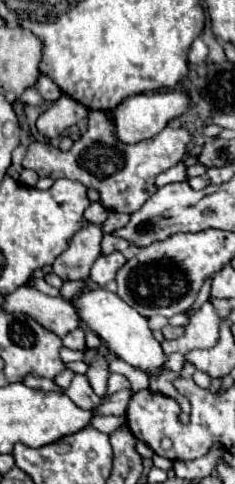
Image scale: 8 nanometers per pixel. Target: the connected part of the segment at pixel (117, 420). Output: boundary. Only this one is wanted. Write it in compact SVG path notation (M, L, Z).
M93 416L91 426L103 434L113 434L115 430L121 430L125 426L125 418L123 416Z

